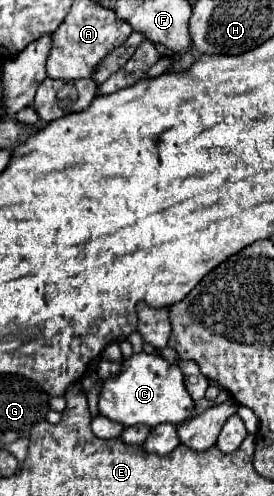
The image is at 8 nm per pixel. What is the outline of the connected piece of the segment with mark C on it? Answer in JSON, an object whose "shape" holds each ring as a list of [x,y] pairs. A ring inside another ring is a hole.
{"shape":[[[141,352],[125,360],[117,376],[111,376],[107,382],[103,382],[99,394],[99,412],[125,428],[135,424],[145,424],[153,428],[165,422],[179,426],[191,420],[191,416],[195,414],[195,400],[185,388],[179,366],[171,366],[157,354]]]}

